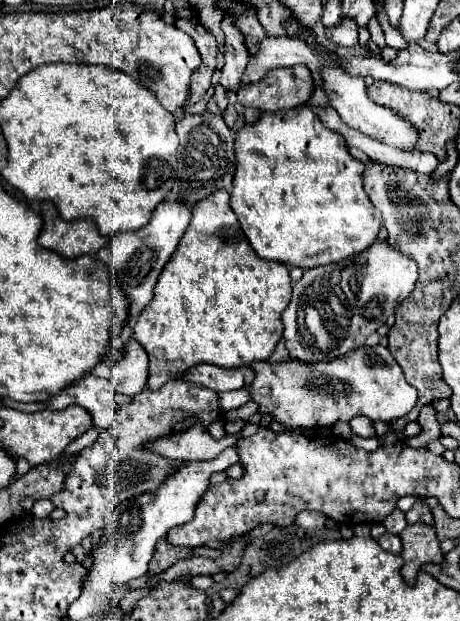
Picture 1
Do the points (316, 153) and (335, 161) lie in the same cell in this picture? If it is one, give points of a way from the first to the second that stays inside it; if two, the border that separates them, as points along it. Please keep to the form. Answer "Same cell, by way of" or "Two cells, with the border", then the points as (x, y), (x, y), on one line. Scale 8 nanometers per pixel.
Same cell, by way of (324, 153)

